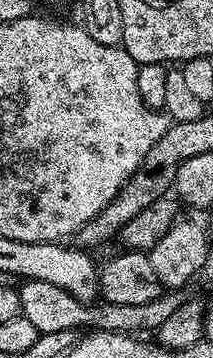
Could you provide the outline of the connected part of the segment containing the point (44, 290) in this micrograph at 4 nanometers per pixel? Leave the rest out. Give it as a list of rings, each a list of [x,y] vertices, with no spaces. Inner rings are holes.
[[[39,280],[23,281],[19,285],[17,293],[20,314],[28,318],[28,322],[31,322],[40,334],[55,333],[59,330],[75,331],[86,325],[87,329],[101,332],[127,334],[140,334],[143,333],[140,332],[142,330],[156,332],[164,324],[165,319],[173,311],[178,310],[190,296],[187,289],[171,289],[153,299],[152,302],[141,303],[140,306],[122,306],[119,303],[106,301],[88,305],[75,298],[74,295],[68,294],[66,290],[61,290],[50,282],[40,282]]]

